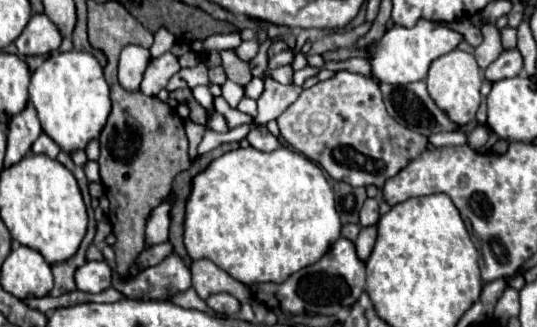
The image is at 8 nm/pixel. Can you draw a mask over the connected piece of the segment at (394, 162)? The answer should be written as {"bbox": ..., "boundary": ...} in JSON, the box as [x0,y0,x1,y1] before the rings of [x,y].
{"bbox":[276,72,428,188],"boundary":[[[336,72],[332,80],[304,90],[276,122],[288,146],[320,164],[334,180],[344,180],[352,186],[374,184],[382,188],[386,178],[398,174],[428,146],[426,136],[398,126],[386,114],[378,84],[350,72]]]}

